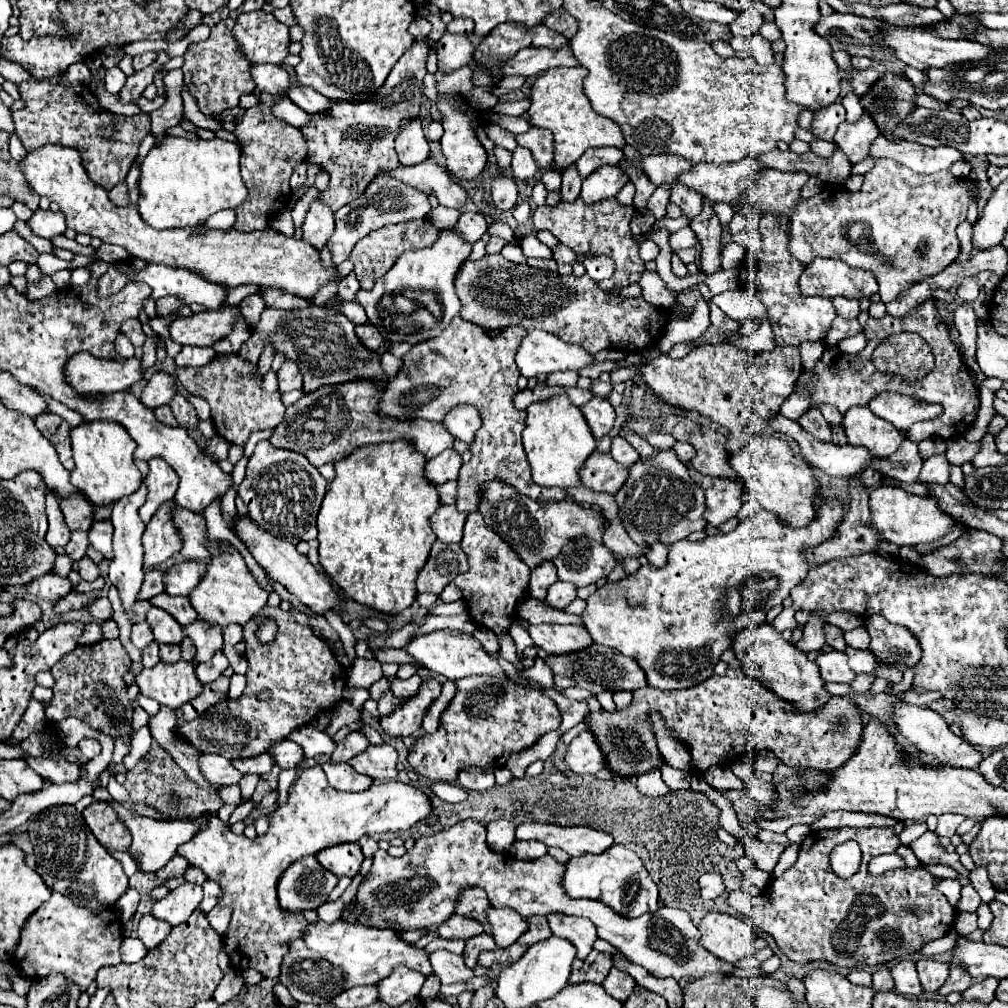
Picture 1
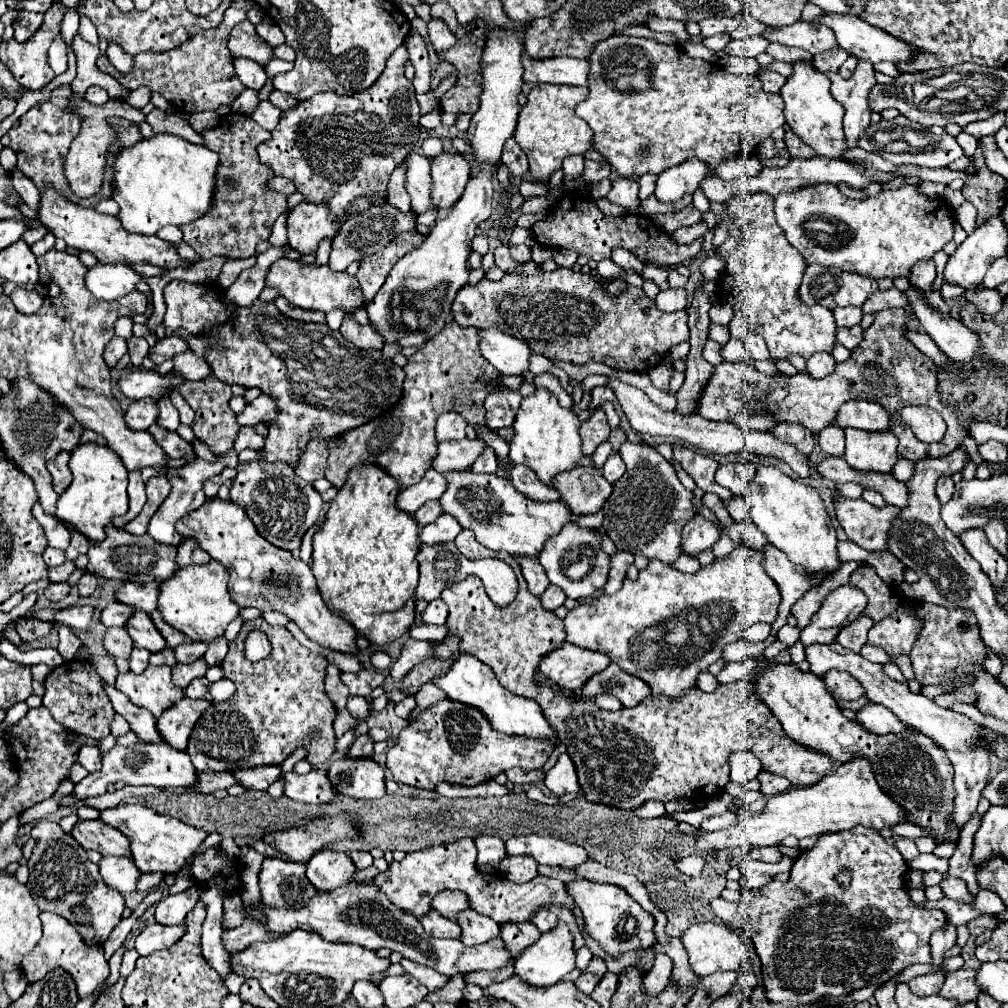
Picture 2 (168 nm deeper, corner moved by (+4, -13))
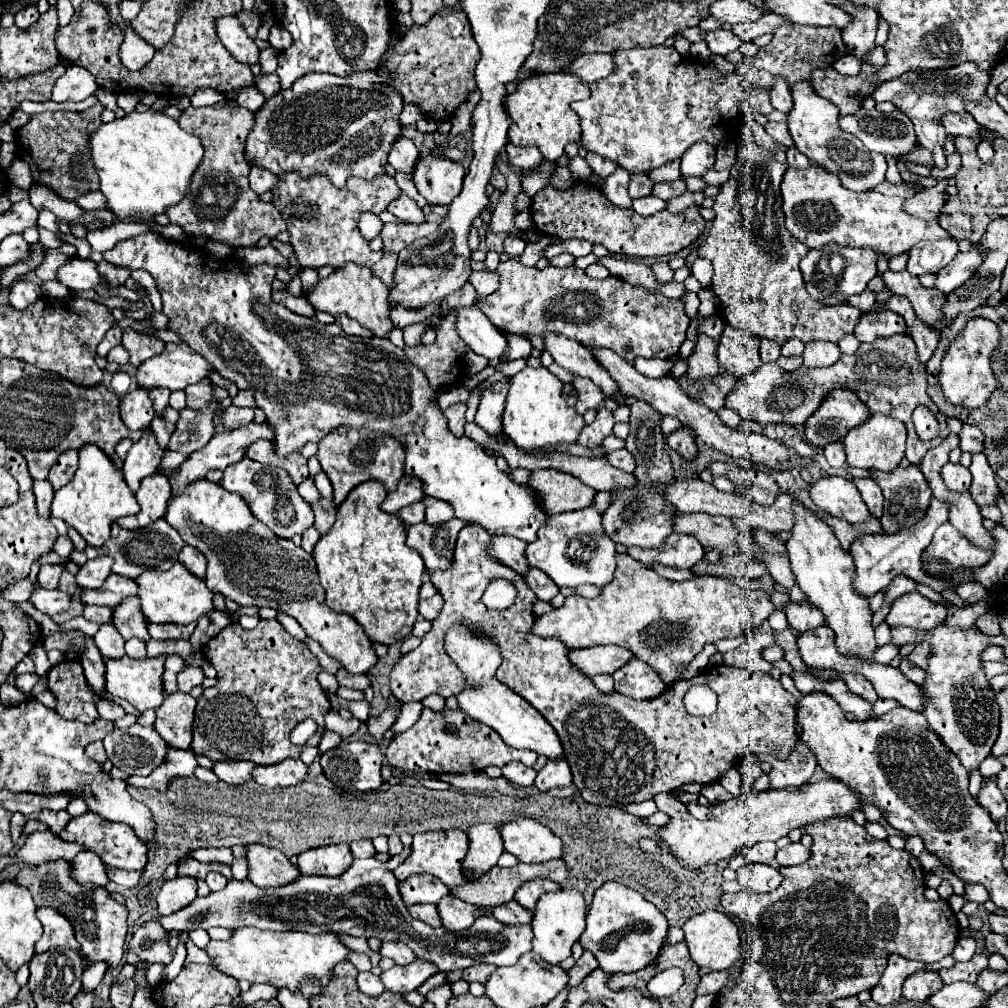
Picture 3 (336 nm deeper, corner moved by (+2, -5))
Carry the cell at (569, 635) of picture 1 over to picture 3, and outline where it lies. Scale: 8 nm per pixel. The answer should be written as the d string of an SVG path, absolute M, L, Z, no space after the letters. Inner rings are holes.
M594 646L584 650L570 650L572 664L576 664L576 668L590 678L596 674L614 674L632 658L632 652L620 646Z

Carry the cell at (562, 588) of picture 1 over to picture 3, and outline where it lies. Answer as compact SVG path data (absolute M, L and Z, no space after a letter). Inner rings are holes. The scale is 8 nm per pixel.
M528 568L528 572L524 574L524 582L528 584L528 588L532 588L532 592L536 594L538 600L548 602L550 598L554 598L558 594L558 586L540 570L536 568Z

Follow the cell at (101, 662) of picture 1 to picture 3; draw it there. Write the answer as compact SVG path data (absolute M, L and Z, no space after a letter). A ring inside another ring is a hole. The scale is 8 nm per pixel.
M64 660L48 672L48 688L56 696L56 712L66 720L90 724L98 718L96 700L76 660Z

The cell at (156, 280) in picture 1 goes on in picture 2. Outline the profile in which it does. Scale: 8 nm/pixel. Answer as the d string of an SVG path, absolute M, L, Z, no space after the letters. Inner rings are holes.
M96 264L86 274L86 288L92 292L94 298L106 300L106 302L118 300L134 292L140 282L142 282L142 276L122 264L114 264L114 266Z

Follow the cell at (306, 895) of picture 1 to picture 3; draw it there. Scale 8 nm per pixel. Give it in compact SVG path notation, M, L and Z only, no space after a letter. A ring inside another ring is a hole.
M264 844L246 846L246 860L248 878L260 888L284 886L300 876L298 866L292 866L290 860L280 850L268 848Z

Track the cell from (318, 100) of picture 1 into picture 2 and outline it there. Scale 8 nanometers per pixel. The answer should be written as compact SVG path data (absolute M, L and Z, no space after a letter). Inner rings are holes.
M274 90L274 92L270 92L270 98L268 98L274 106L278 106L280 110L284 110L284 112L288 112L290 108L294 108L294 106L298 106L298 100L294 98L294 96L290 96L290 94L286 94L286 92L278 92L278 90Z

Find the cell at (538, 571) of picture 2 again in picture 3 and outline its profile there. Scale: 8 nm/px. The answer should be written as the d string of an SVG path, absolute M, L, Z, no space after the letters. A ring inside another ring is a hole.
M492 536L488 544L488 554L492 560L504 562L504 566L512 568L518 574L524 574L528 570L528 560L524 556L526 542L514 538L514 536Z

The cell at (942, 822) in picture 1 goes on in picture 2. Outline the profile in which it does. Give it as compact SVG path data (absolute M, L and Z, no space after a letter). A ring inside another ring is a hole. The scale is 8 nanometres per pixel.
M976 748L974 752L960 754L960 752L948 752L948 758L954 766L954 812L952 812L952 824L958 828L964 828L964 824L972 818L976 812L980 792L986 786L988 774L990 774L990 758L984 748Z

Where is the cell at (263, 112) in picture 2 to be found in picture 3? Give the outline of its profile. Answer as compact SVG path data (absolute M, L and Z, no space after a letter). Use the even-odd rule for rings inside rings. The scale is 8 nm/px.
M244 86L242 90L234 90L234 100L236 104L242 104L244 108L256 112L266 98L256 90L256 86Z

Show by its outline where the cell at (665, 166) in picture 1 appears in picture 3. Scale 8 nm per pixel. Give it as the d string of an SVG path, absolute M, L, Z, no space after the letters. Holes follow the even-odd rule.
M694 144L682 156L682 176L704 176L714 164L716 148L710 144Z

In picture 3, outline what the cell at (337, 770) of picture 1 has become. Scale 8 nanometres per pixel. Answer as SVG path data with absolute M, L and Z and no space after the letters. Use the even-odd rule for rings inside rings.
M292 758L282 760L282 764L256 766L252 770L254 782L268 788L286 788L300 784L306 774L308 774L308 766L304 766L302 760L292 760Z

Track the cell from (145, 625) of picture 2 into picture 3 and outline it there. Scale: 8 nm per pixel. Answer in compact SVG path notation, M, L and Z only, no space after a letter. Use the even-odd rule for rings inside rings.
M128 596L128 600L122 600L112 610L112 624L124 640L140 638L146 642L150 638L148 622L140 610L140 600L136 596Z

